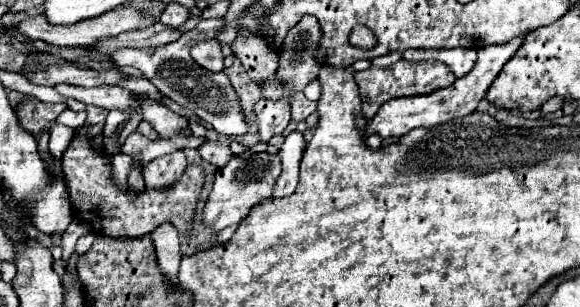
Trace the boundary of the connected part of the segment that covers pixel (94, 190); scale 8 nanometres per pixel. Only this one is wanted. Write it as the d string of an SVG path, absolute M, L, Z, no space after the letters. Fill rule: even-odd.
M79 134L73 138L69 148L63 152L63 176L65 184L71 196L73 214L91 224L91 228L105 236L127 236L127 238L139 238L145 234L151 234L159 224L171 222L179 232L189 230L189 220L193 218L195 202L199 198L201 186L203 186L203 168L189 166L179 182L175 182L171 188L165 188L165 192L157 190L145 190L141 196L131 196L125 190L117 190L111 182L111 164L101 156L103 152L97 152L91 146L91 138Z

